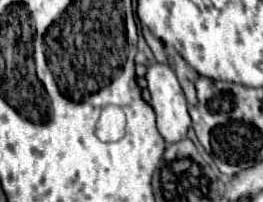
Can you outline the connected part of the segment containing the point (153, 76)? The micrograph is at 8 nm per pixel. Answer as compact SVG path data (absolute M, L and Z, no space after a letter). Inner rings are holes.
M152 63L152 65L148 65L146 81L148 81L150 97L152 97L150 105L152 105L154 113L156 113L156 127L160 131L160 135L164 137L166 143L176 143L176 141L184 139L192 121L190 121L190 115L188 115L186 97L182 93L182 87L180 87L174 71L166 63Z

